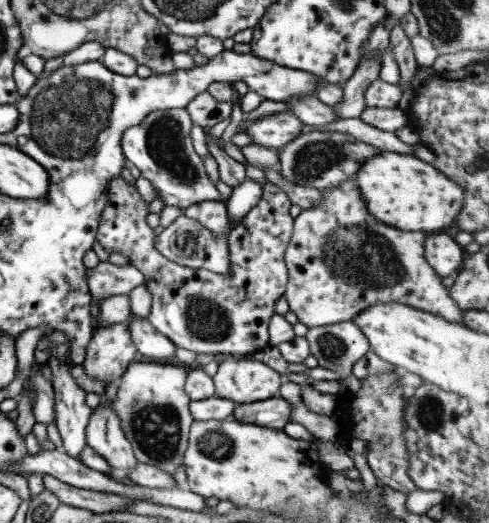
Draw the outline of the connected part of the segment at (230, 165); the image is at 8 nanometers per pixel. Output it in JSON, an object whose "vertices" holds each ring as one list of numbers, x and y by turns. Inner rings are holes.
{"vertices":[[204,127,202,130,206,139,206,146,210,156,216,162,218,177,222,183,228,187,236,187,244,181,244,165,230,158,220,147,218,147,218,138,209,135,210,127]]}

